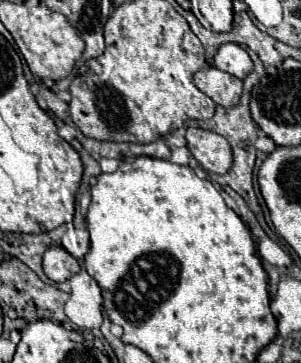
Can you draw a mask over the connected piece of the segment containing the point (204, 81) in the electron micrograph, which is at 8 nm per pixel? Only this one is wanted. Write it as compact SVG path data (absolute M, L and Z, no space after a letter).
M206 66L194 74L194 84L220 106L234 106L242 94L242 80L224 74L214 66Z

